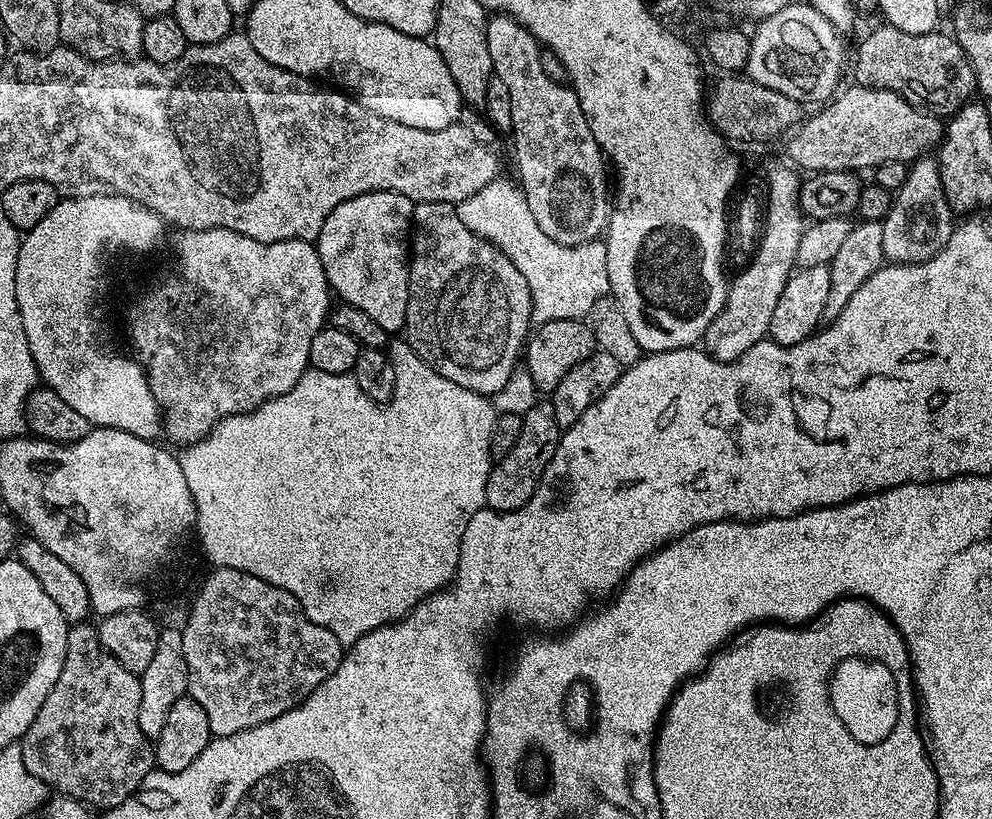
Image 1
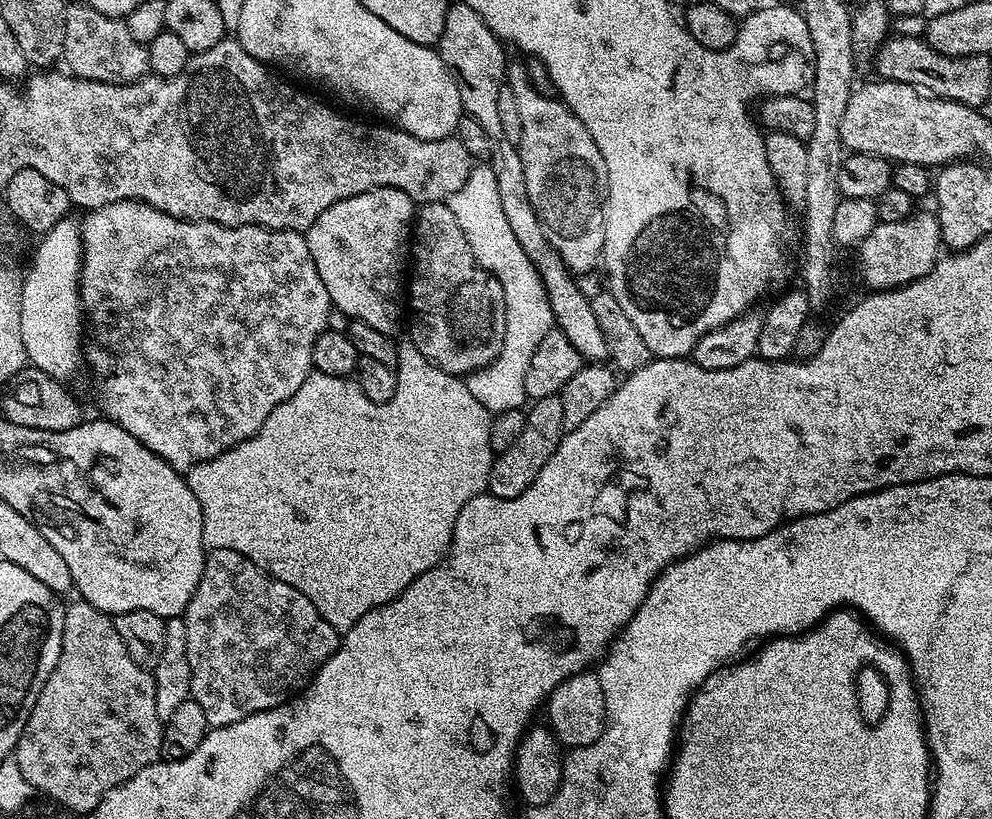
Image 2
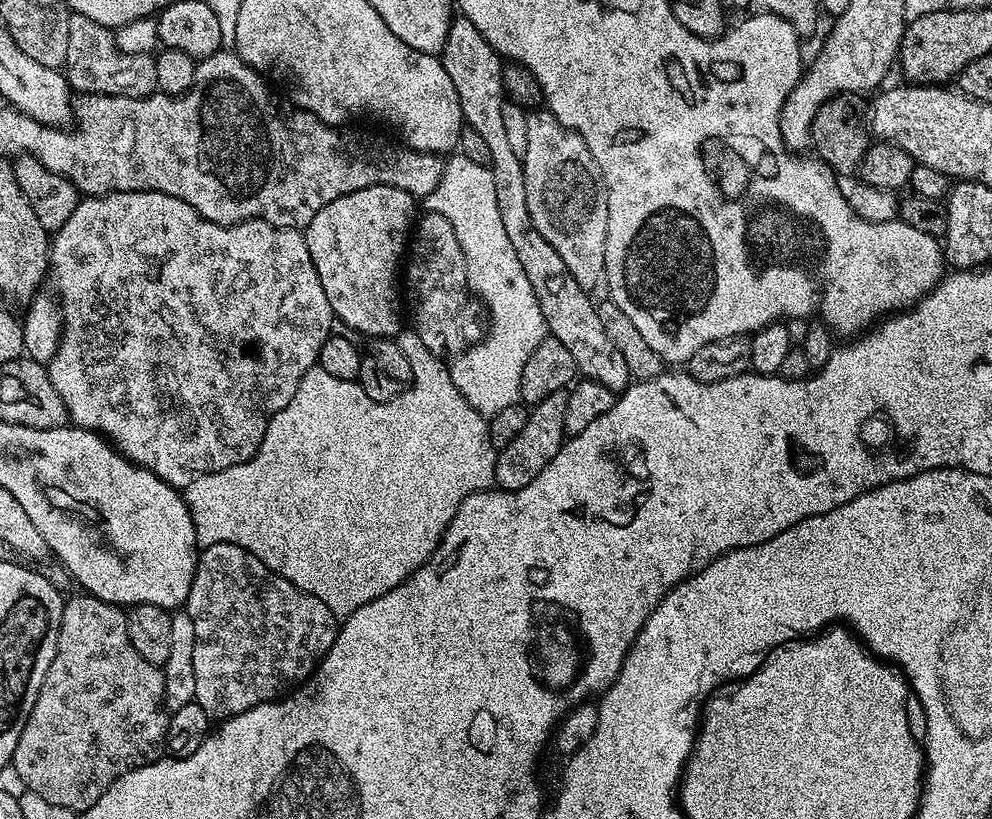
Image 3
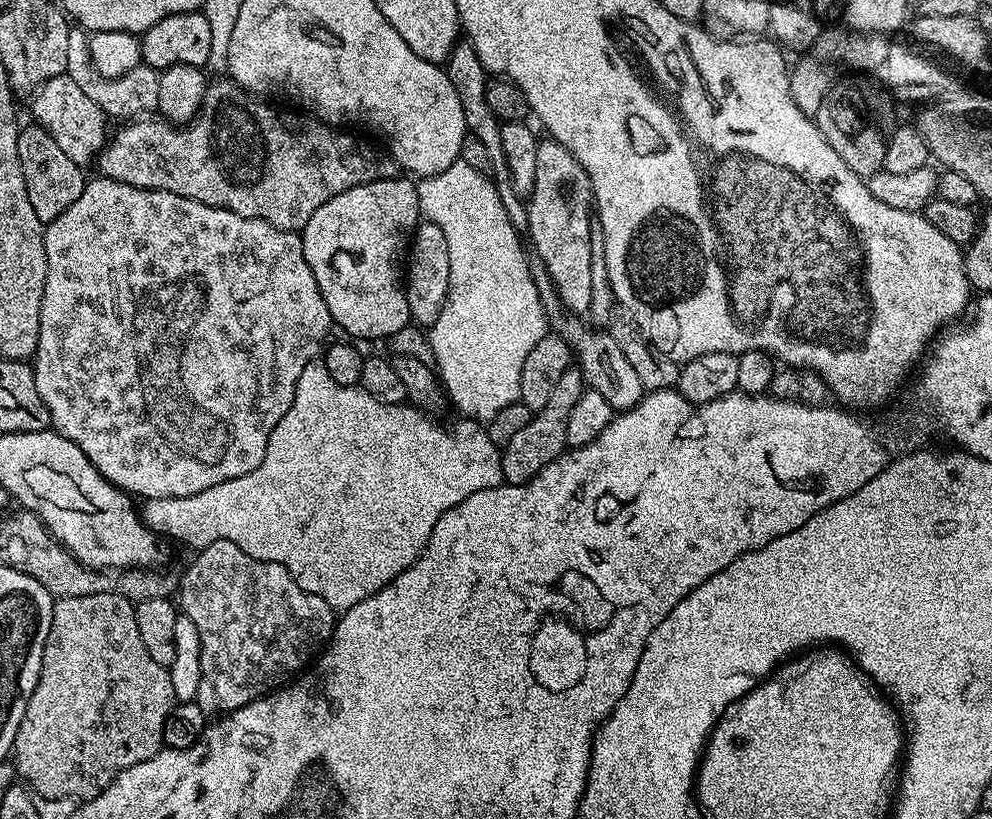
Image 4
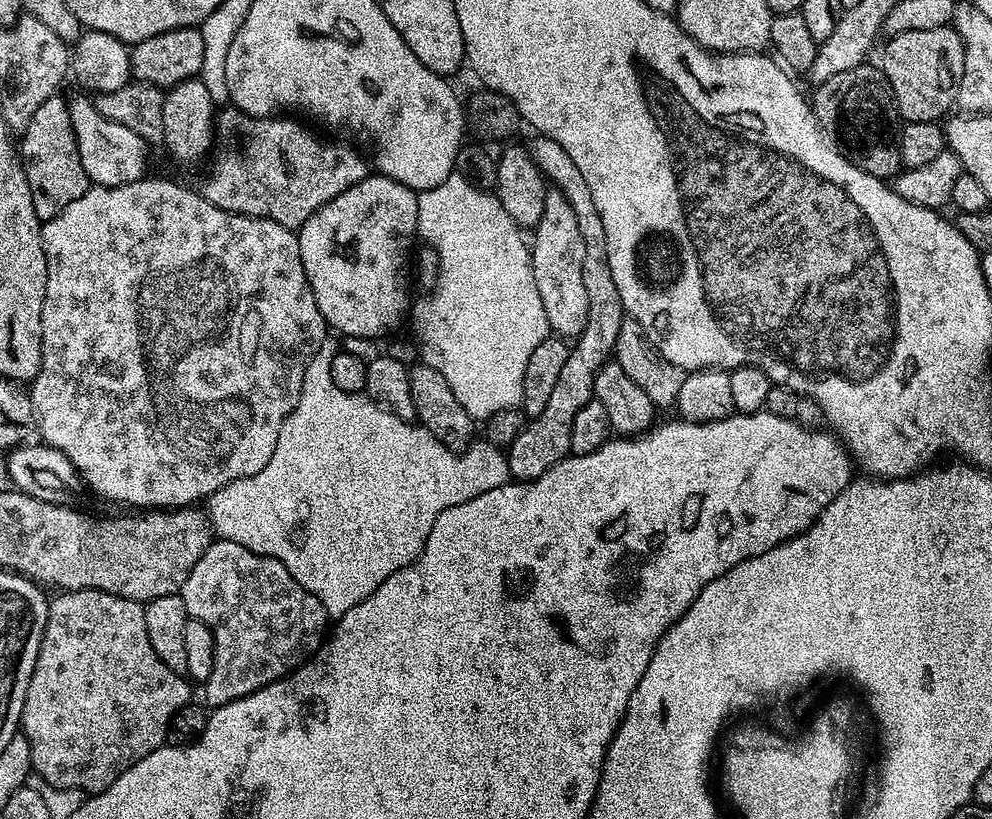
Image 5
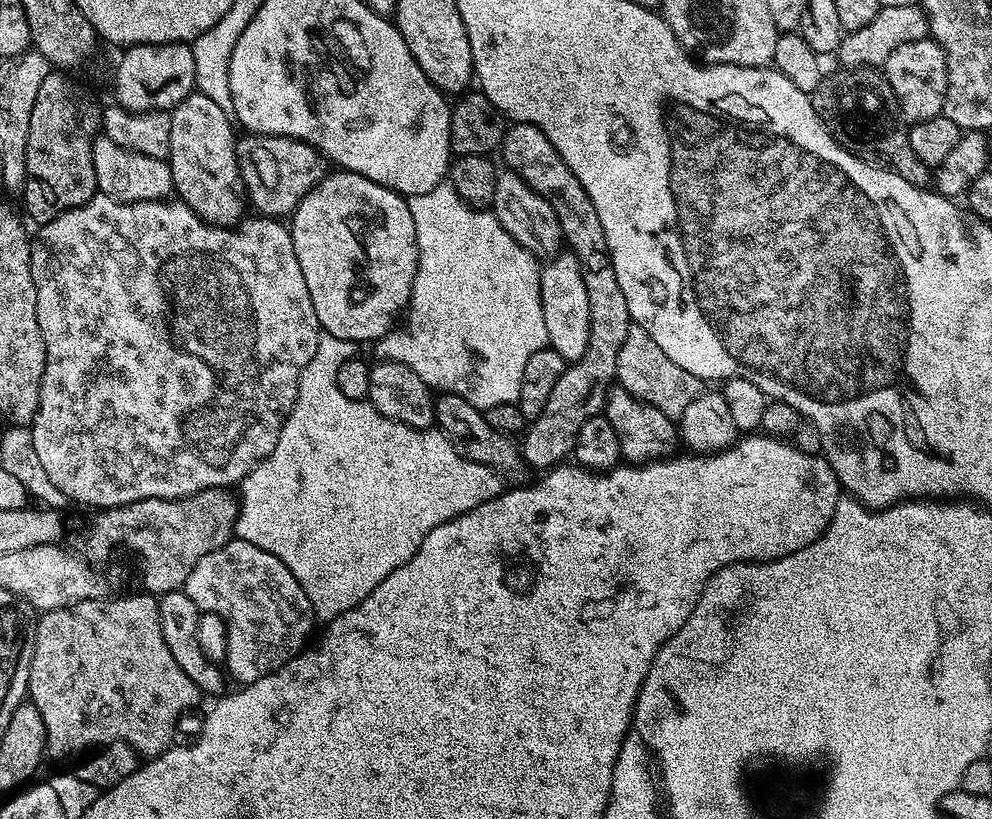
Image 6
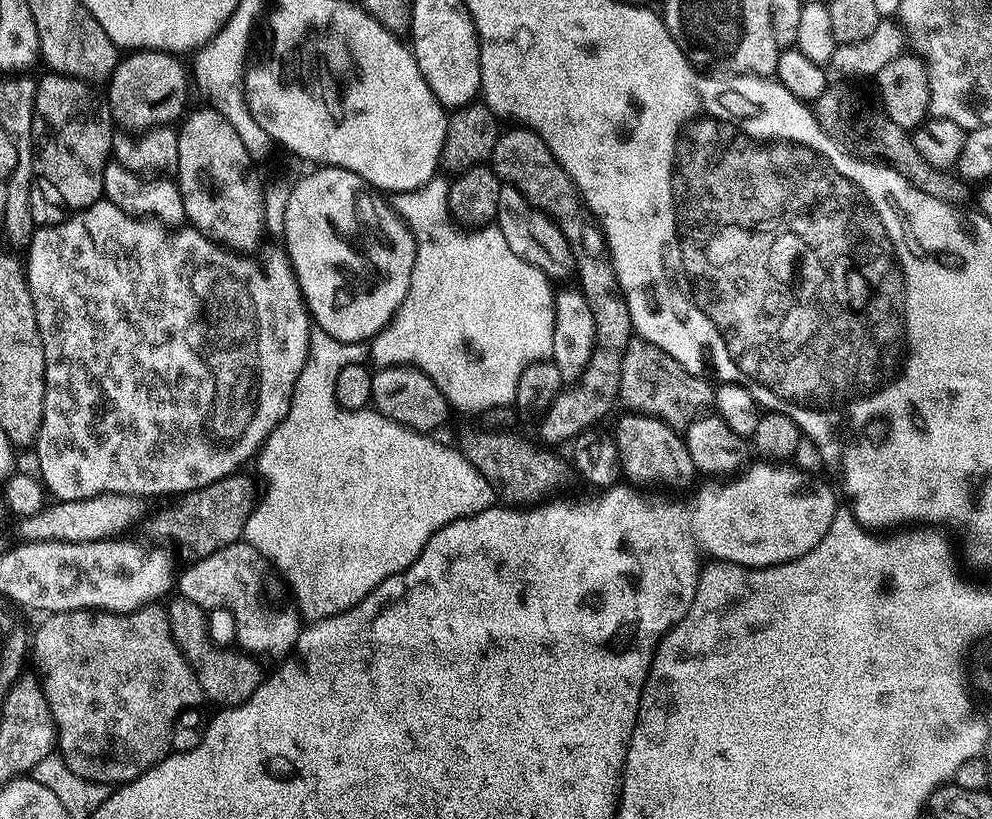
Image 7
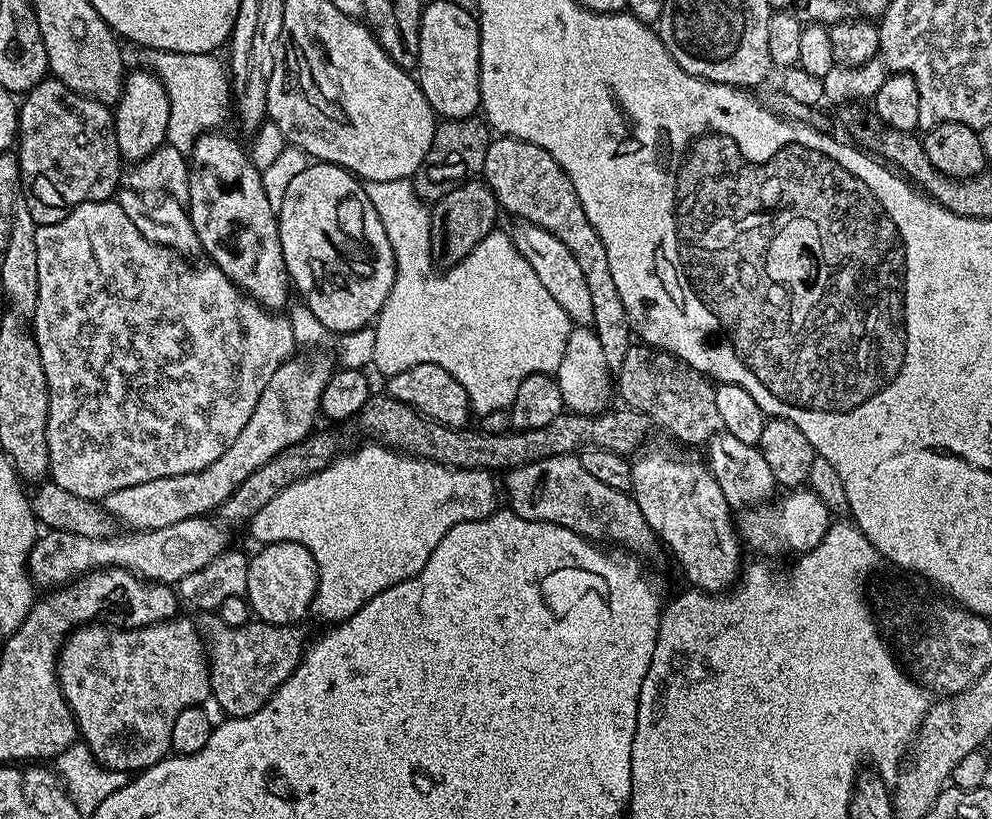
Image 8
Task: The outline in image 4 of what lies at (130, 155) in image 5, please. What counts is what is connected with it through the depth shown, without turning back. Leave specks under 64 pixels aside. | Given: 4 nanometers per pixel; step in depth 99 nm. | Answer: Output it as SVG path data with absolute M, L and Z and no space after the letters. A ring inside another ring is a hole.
M65 74L47 80L43 86L36 89L31 100L32 112L36 115L33 116L35 123L51 132L58 146L62 146L62 152L66 154L66 158L70 158L81 166L87 166L91 160L93 163L103 152L104 145L110 139L109 117L105 116L98 102L93 102L86 95L86 90L82 90L82 86L74 83L74 78Z

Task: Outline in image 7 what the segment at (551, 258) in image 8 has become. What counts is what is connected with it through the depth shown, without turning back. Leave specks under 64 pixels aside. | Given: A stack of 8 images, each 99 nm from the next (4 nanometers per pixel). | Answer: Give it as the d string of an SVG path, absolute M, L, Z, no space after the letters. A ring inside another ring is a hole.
M511 186L501 187L498 194L498 210L496 211L495 227L502 230L502 238L510 245L510 250L523 261L543 271L551 281L564 280L575 275L576 259L570 250L570 242L562 234L562 230L539 208L530 206L518 189Z

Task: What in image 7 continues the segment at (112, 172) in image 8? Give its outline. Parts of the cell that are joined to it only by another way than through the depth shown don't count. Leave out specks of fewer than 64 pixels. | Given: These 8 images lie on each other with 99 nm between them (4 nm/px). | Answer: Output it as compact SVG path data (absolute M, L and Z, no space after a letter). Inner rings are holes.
M49 71L36 80L32 146L32 217L37 226L61 224L66 214L89 208L104 195L106 166L113 159L114 125L108 101L86 80Z

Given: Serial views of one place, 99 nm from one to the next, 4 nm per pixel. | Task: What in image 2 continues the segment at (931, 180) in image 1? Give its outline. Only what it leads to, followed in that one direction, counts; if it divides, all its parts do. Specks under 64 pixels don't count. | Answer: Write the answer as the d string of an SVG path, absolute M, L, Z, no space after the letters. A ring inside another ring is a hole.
M917 211L905 220L877 223L871 234L858 244L860 276L872 290L901 288L929 272L942 252L940 223L931 211Z

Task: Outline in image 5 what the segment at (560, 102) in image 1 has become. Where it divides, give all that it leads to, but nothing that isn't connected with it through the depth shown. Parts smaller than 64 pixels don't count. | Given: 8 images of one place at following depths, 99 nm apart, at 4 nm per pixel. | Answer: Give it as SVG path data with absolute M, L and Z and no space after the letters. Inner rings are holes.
M549 190L542 218L536 223L530 240L534 282L538 282L538 294L546 306L548 327L561 338L575 338L582 334L588 317L586 285L582 278L582 262L586 258L586 242L582 242L582 230L578 230L578 218L574 218L574 206L559 190Z

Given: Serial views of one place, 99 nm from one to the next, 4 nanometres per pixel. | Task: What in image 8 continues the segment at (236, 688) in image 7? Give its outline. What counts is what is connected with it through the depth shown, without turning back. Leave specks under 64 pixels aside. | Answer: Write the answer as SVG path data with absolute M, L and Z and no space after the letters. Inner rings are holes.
M204 610L195 617L194 623L204 638L204 647L208 653L208 673L214 698L219 701L228 718L234 716L253 716L268 699L276 693L276 688L294 674L300 665L300 659L306 651L303 627L295 624L270 625L261 622L249 622L240 628L231 628L222 622L219 614Z

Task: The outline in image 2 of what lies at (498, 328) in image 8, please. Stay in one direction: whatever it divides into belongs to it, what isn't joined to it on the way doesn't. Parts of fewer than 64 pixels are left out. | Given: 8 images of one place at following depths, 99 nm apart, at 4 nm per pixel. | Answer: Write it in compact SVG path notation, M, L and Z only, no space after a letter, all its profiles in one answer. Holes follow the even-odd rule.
M491 166L473 167L466 182L462 182L462 190L454 190L446 203L450 214L454 214L458 221L458 226L462 226L462 234L466 234L466 242L470 242L474 258L496 281L502 297L504 341L499 341L496 358L492 363L468 373L468 389L470 394L474 394L474 398L478 398L478 402L482 402L489 414L523 409L526 404L526 366L530 366L530 357L538 342L542 342L542 338L546 338L546 334L554 328L544 284L530 258L526 258L526 250L518 246L518 240L510 231L510 222L506 222L502 202L498 199L498 182L494 182L494 170Z

